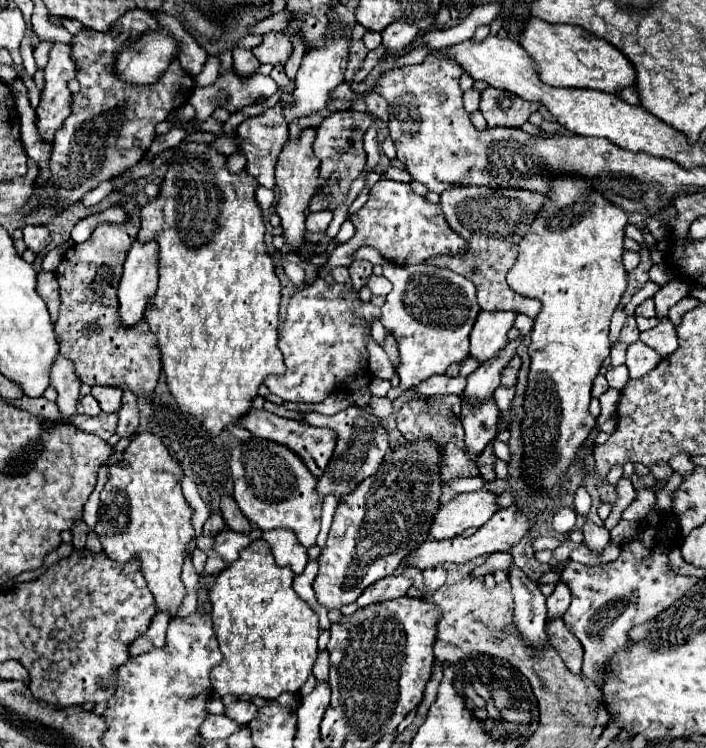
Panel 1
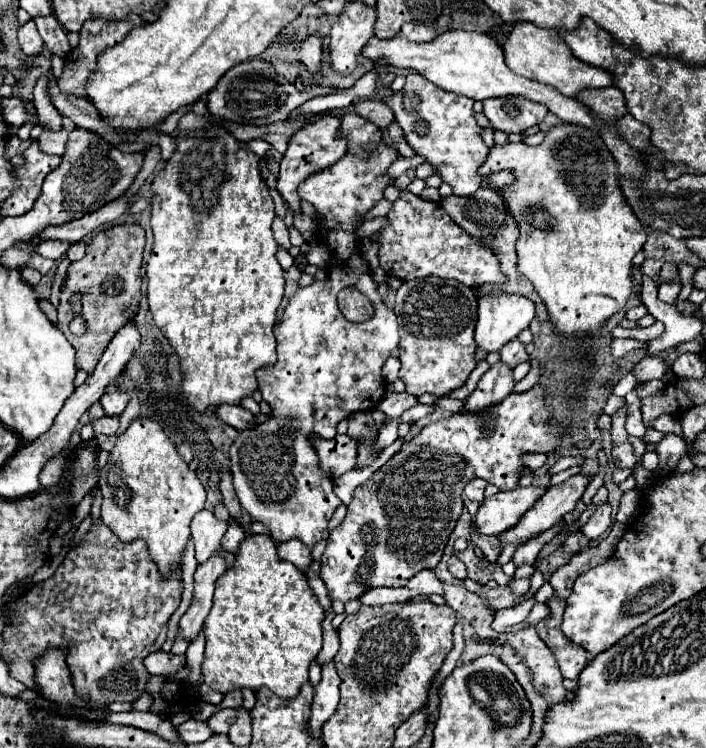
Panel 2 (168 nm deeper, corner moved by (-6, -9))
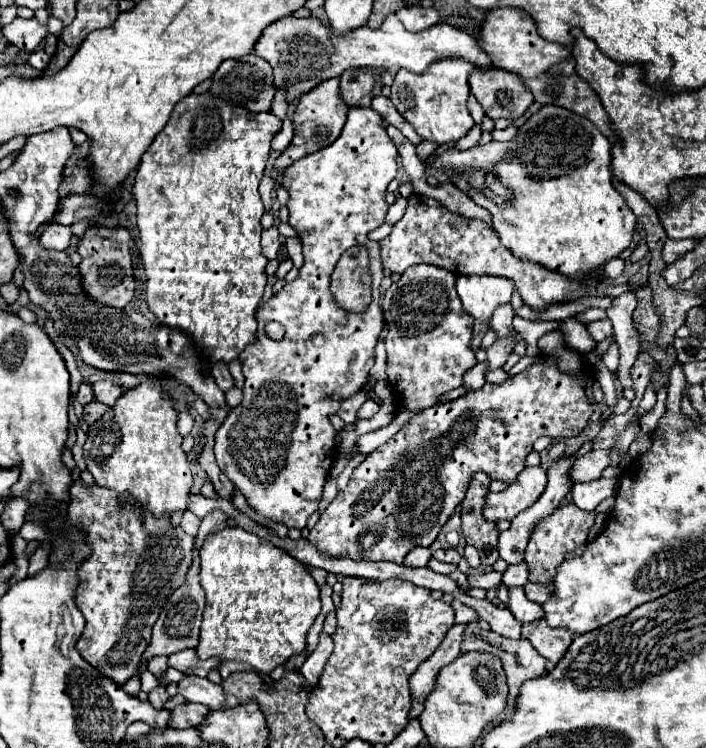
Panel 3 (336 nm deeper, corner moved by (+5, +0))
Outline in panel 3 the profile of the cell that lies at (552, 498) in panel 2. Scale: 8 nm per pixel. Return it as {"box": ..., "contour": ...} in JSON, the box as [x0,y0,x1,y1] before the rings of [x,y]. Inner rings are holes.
{"box":[570,450,610,482],"contour":[[[590,450],[588,454],[580,456],[574,466],[570,468],[570,480],[576,482],[590,482],[600,478],[602,470],[608,466],[608,452],[610,450]]]}

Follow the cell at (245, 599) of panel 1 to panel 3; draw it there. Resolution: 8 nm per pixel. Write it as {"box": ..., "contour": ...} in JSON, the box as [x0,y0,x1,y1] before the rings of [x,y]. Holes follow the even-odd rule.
{"box":[196,526,320,674],"contour":[[[240,526],[210,534],[200,558],[206,608],[196,658],[244,662],[268,674],[290,656],[304,652],[308,630],[320,614],[320,590],[298,560]]]}

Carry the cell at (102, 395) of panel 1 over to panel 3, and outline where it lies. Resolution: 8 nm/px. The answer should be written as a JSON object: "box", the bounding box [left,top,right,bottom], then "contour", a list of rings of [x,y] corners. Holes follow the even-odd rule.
{"box":[92,378,122,406],"contour":[[[106,378],[106,380],[98,380],[92,384],[94,390],[94,398],[106,406],[112,406],[120,396],[122,396],[122,388],[116,380]]]}

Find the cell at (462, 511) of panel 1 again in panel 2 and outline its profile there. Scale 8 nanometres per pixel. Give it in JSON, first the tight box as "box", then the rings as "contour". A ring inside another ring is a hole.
{"box":[477,487,543,535],"contour":[[[515,487],[513,491],[497,493],[483,501],[477,511],[477,531],[483,535],[499,535],[509,527],[515,527],[519,519],[543,497],[543,487]]]}

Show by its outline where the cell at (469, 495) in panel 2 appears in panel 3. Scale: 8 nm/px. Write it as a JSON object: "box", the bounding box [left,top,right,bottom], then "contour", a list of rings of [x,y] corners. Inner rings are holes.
{"box":[460,474,498,566],"contour":[[[474,474],[468,486],[468,492],[460,504],[462,534],[466,538],[466,544],[476,546],[484,566],[492,566],[498,560],[498,550],[496,550],[498,530],[492,522],[486,522],[482,518],[482,506],[488,494],[488,484],[490,484],[488,474]]]}

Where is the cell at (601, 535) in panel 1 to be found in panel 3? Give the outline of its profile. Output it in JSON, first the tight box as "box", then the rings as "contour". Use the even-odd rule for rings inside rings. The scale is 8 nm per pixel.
{"box":[572,478,618,512],"contour":[[[598,478],[598,480],[592,480],[592,482],[576,484],[576,486],[572,486],[574,504],[580,510],[592,512],[592,510],[596,510],[596,506],[604,498],[614,496],[616,488],[618,488],[618,478]]]}

